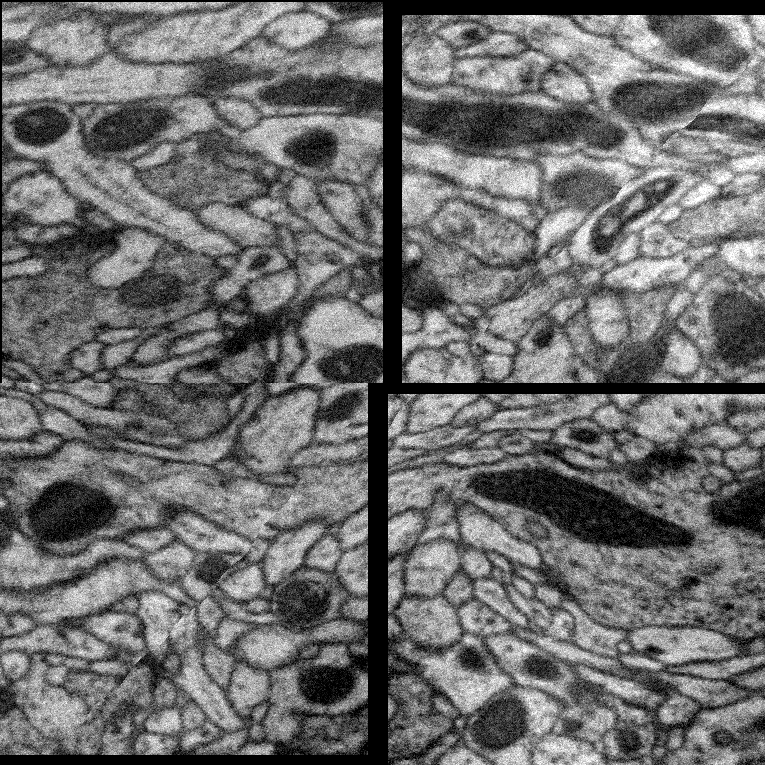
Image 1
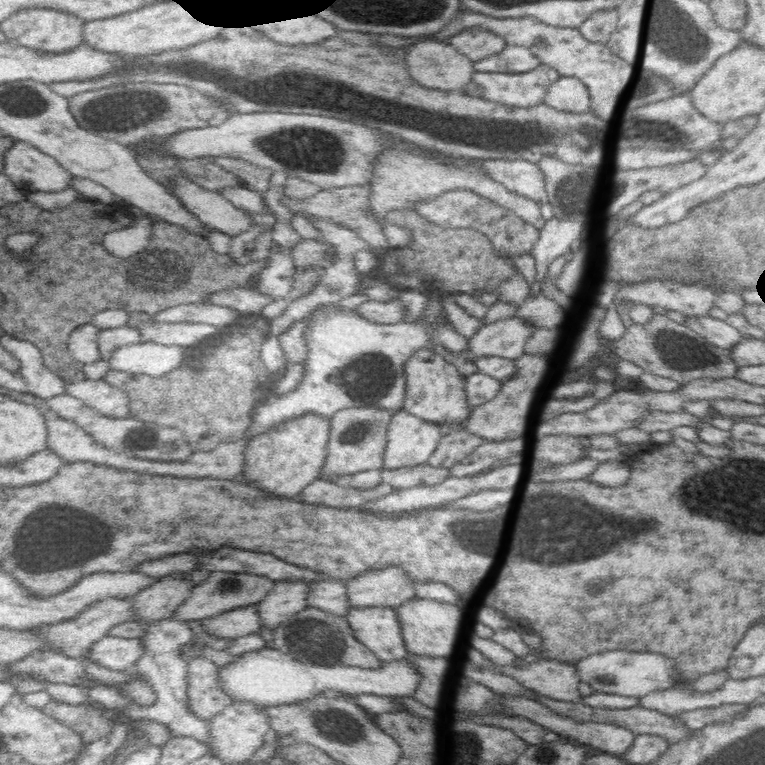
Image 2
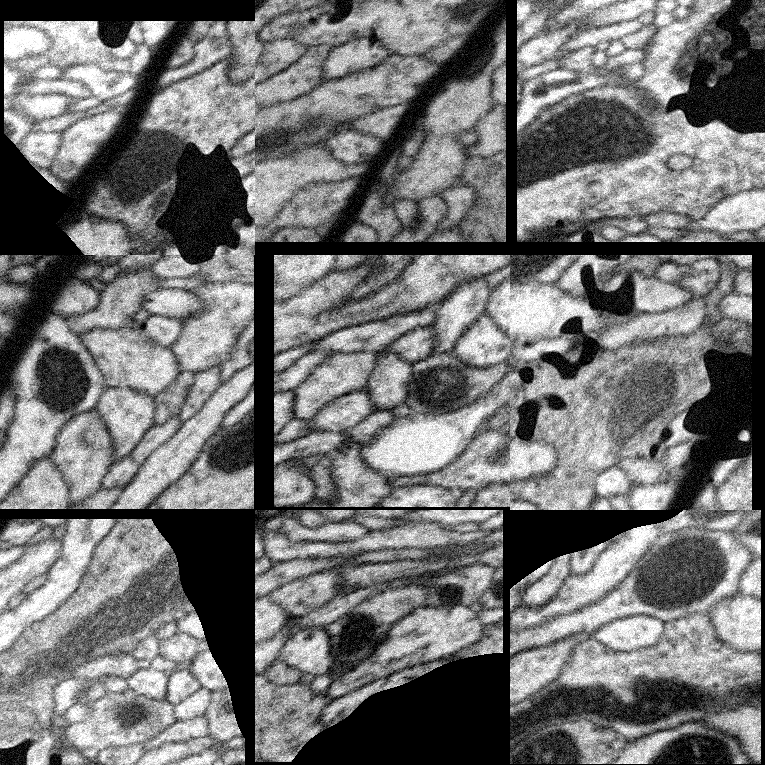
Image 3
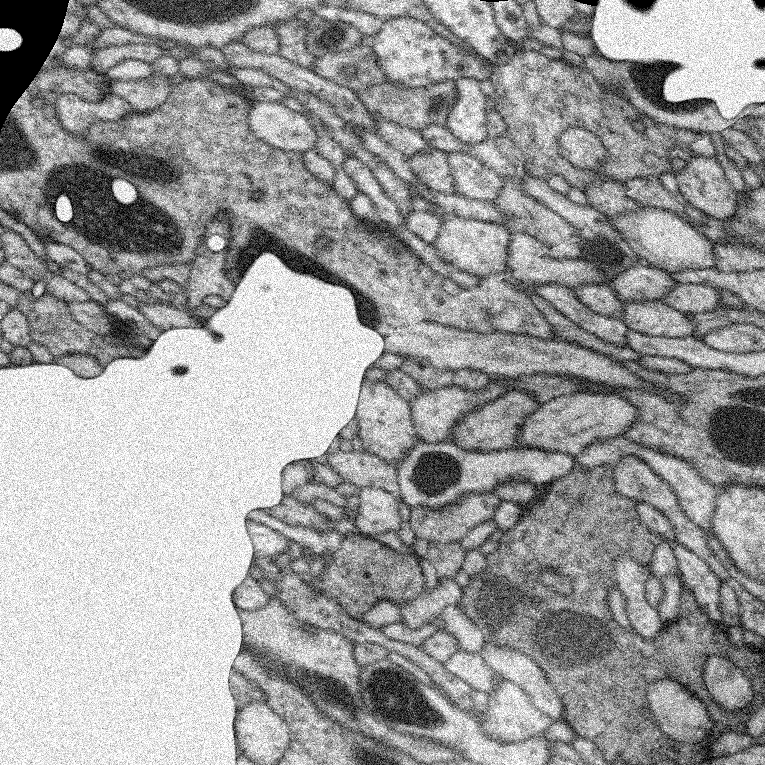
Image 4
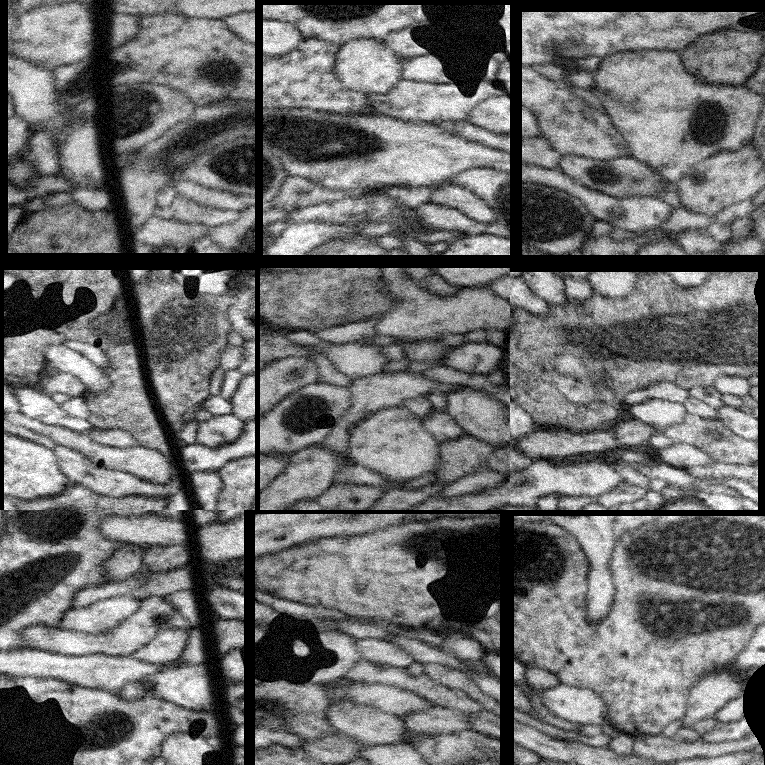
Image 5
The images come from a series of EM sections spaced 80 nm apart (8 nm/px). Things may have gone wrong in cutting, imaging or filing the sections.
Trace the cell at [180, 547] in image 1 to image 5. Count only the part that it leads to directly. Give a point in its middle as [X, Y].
[106, 615]

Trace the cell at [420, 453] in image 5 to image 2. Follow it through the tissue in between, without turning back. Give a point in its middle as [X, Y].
[433, 391]

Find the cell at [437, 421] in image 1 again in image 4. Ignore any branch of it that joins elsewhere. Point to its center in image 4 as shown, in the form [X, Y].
[433, 415]

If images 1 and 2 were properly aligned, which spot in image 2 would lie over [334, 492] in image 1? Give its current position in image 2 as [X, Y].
[345, 536]

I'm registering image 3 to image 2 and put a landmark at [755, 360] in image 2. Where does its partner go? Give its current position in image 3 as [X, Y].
[180, 695]

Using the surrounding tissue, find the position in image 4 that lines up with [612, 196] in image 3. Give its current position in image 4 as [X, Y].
[328, 223]

